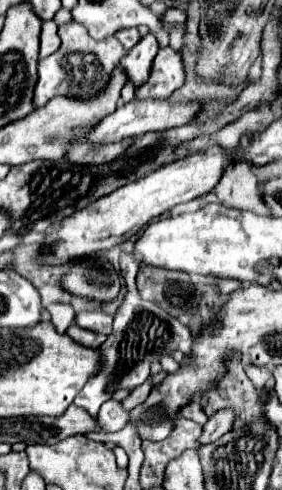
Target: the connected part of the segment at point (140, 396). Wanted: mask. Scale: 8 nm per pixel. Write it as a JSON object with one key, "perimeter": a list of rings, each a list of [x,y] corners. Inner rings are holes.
{"perimeter":[[[146,380],[146,382],[144,382],[144,384],[140,384],[138,388],[134,388],[134,390],[132,390],[132,394],[130,394],[130,396],[124,400],[126,410],[132,410],[134,406],[142,404],[142,402],[148,398],[150,390],[152,390],[152,382],[150,382],[150,380]]]}

